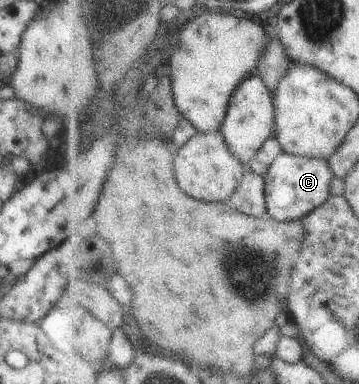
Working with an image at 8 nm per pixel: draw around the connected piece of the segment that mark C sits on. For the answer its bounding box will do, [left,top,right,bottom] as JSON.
[266,152,336,222]

